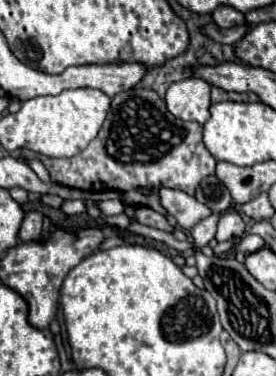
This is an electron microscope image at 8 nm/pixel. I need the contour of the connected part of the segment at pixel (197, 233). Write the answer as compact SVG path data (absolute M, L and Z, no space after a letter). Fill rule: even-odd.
M211 213L207 219L201 219L193 229L191 229L191 237L195 241L195 245L203 247L209 245L215 239L215 227L219 223L219 213Z

